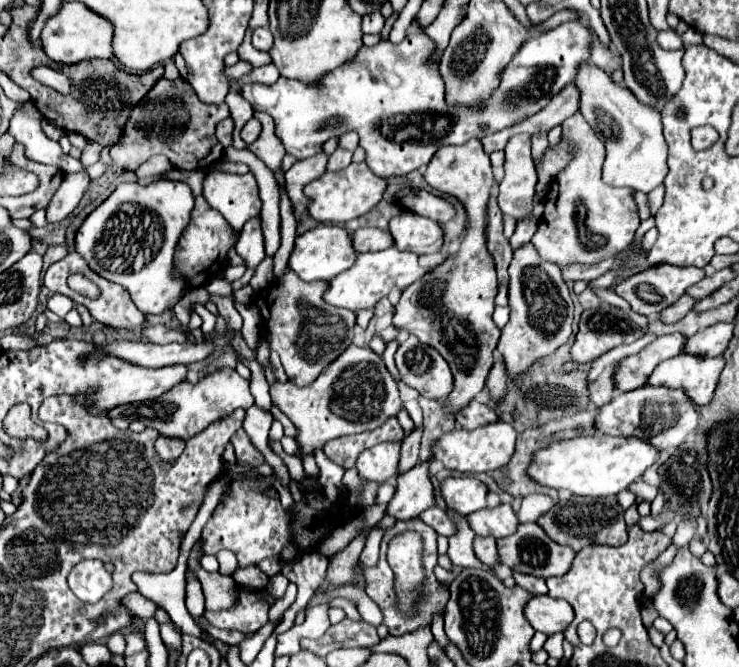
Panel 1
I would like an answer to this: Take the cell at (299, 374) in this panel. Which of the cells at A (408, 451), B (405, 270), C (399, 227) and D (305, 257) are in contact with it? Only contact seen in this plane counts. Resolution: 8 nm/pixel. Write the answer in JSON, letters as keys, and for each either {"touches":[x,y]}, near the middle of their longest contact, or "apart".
{"A":"apart","B":{"touches":[335,305]},"C":"apart","D":{"touches":[302,278]}}

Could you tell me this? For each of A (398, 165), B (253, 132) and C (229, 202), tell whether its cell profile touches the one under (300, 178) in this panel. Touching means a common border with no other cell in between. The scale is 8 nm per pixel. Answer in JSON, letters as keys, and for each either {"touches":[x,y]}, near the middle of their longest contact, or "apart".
{"A":{"touches":[310,156]},"B":"apart","C":"apart"}

